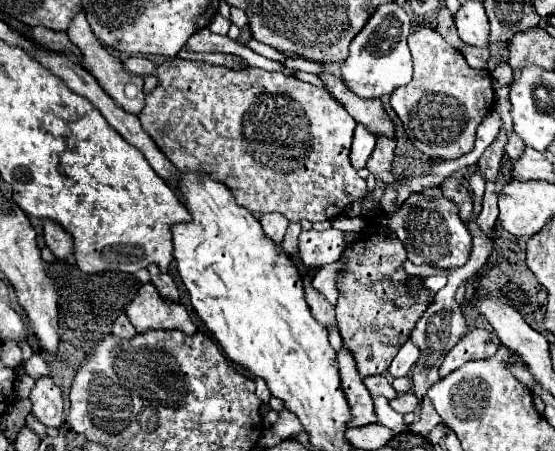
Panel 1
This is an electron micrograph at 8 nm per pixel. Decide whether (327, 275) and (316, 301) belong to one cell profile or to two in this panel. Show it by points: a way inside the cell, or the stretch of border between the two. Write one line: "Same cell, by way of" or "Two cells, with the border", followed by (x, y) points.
Two cells, with the border (312, 274), (313, 289), (316, 289), (318, 290), (318, 292), (321, 292), (326, 297), (326, 300), (330, 302), (330, 304), (335, 305)

